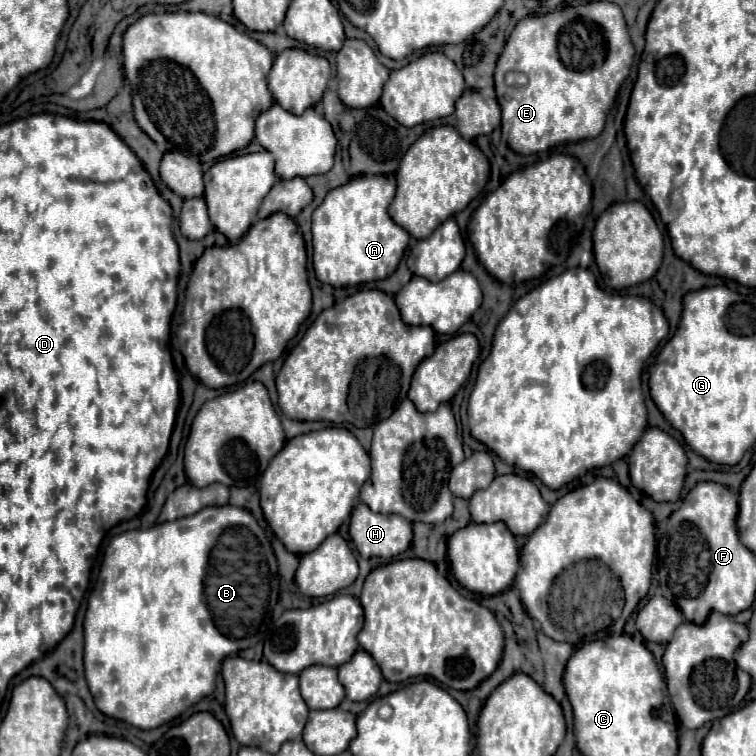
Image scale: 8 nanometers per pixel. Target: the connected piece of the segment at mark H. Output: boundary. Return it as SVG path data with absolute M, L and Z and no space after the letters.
M357 504L351 512L349 536L363 558L395 558L411 546L411 522L397 514L371 512L367 504Z

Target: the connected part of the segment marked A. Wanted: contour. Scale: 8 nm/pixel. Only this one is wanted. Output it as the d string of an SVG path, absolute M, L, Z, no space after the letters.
M355 176L355 178L349 180L347 184L331 190L331 192L327 194L327 198L323 200L323 204L313 212L313 226L311 226L311 230L313 230L313 268L315 268L315 274L317 274L317 278L319 278L321 282L331 284L333 288L347 288L347 286L357 286L357 284L363 284L363 282L383 280L383 278L391 276L391 274L397 270L397 266L399 266L399 262L401 262L401 258L403 258L403 254L405 254L405 248L407 248L407 244L409 244L409 234L407 234L401 226L397 226L397 224L389 218L389 214L387 214L387 208L389 208L389 204L391 204L393 196L395 196L395 178L393 178L393 176Z

